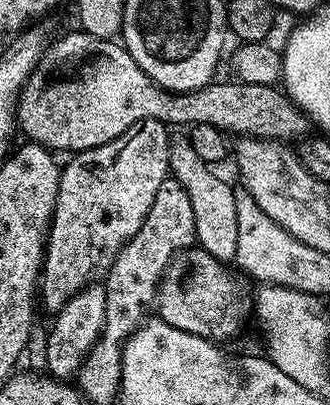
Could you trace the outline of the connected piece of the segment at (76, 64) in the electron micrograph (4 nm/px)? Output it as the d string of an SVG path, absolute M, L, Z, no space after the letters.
M75 31L66 33L54 46L42 54L38 66L30 72L26 86L18 94L16 106L16 125L27 133L35 145L44 145L51 151L67 149L67 154L77 155L85 149L95 149L128 131L144 119L163 121L167 127L196 124L211 124L226 135L238 133L239 138L261 137L263 141L294 143L311 132L312 122L295 101L286 96L278 85L260 83L239 83L237 80L215 80L213 83L193 89L187 93L172 93L160 88L150 76L132 59L125 45L114 39L94 37L91 33Z

